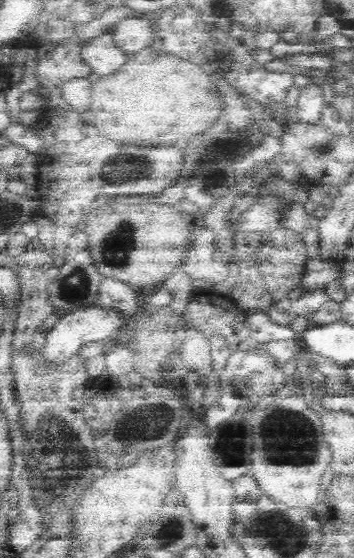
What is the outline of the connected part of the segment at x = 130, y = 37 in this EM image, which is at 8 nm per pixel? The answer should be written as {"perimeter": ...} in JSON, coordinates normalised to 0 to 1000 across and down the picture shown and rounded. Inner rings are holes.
{"perimeter":[[[421,29],[345,32],[316,52],[325,82],[362,100],[384,99],[418,86],[432,73],[429,38]]]}

